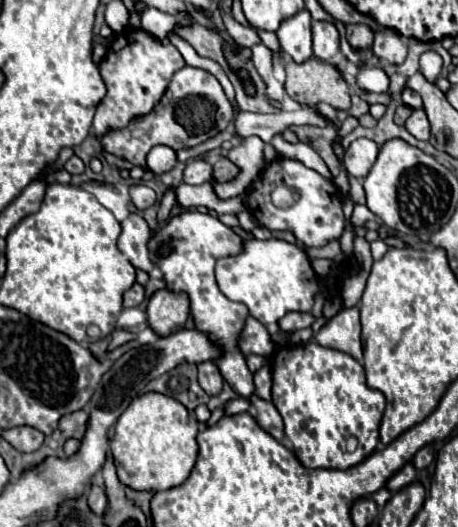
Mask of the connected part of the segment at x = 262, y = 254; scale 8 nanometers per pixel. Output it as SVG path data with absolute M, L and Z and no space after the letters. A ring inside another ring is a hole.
M277 238L243 240L243 252L219 258L215 274L221 292L229 300L245 304L249 314L265 326L277 324L287 312L311 312L315 296L321 292L327 296L337 294L337 286L317 276L305 248Z

